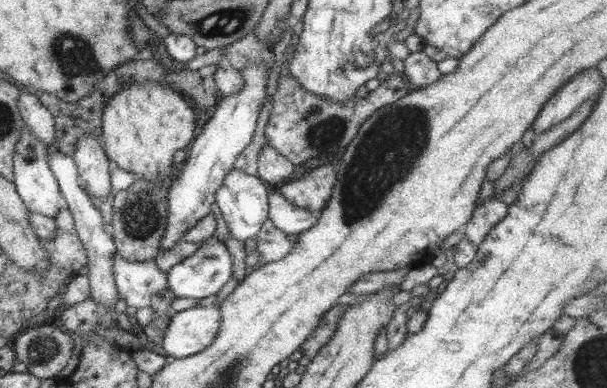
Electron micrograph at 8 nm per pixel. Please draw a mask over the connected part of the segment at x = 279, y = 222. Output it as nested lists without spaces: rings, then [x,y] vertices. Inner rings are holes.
[[[268,194],[269,217],[273,226],[287,234],[301,234],[317,225],[320,213],[297,208],[282,195]]]

